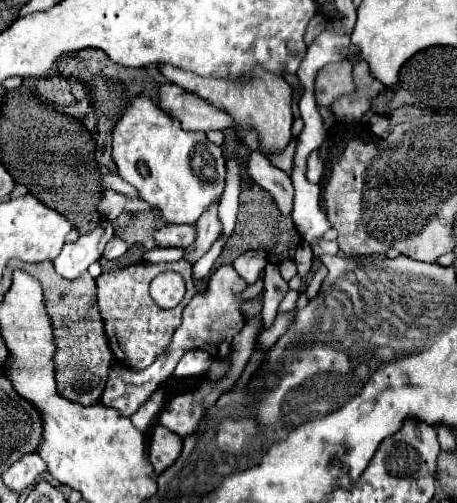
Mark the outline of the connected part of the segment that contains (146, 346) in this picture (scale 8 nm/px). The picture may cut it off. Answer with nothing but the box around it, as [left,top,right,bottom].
[97,259,197,370]

